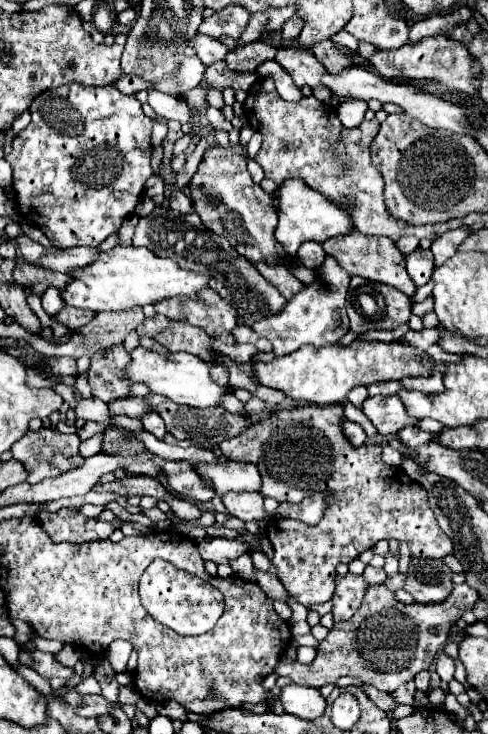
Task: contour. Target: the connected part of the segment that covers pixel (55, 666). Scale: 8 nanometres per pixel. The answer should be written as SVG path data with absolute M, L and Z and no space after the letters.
M35 650L35 652L21 652L19 660L21 660L21 664L33 668L35 672L39 672L41 676L45 676L49 680L51 678L65 678L67 680L67 678L73 676L73 668L63 666L55 658L55 654L49 654L49 652L39 652L39 650Z

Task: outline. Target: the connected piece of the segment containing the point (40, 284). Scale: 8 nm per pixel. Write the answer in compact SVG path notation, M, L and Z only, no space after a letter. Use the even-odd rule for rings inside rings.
M27 264L27 268L15 268L15 278L19 284L31 288L37 296L43 296L43 292L49 286L57 286L59 290L65 290L65 286L71 282L69 274L53 272L47 268L33 266L33 264Z

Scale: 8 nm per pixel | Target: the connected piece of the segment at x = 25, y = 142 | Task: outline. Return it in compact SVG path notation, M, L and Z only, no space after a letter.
M73 82L73 84L63 84L59 88L53 88L53 90L47 90L43 92L29 108L31 112L31 124L21 130L15 140L13 140L13 150L5 156L5 160L11 164L13 168L13 192L17 196L17 206L19 206L19 212L21 216L25 216L27 220L33 220L35 226L39 226L43 230L43 234L51 240L53 246L57 248L71 248L71 246L99 246L107 236L119 232L123 220L133 214L139 198L143 196L143 190L145 190L145 182L153 176L153 170L151 170L151 126L153 126L153 120L147 118L143 114L143 108L141 108L141 102L135 98L135 96L127 96L123 92L119 92L113 84L109 86L83 86L79 82Z

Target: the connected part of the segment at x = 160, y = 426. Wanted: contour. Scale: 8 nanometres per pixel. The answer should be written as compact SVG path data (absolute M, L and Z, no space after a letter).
M147 412L147 414L141 418L141 422L143 422L143 428L145 428L145 430L149 430L151 434L155 434L159 440L163 440L163 438L165 438L167 430L165 430L163 418L161 418L157 412Z

